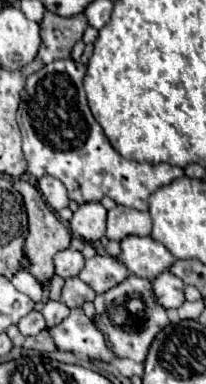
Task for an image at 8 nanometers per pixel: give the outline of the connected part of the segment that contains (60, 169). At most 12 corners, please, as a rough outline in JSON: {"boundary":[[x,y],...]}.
{"boundary":[[86,66],[28,76],[18,126],[28,172],[78,204],[148,210],[184,176],[112,148],[88,108]]}

